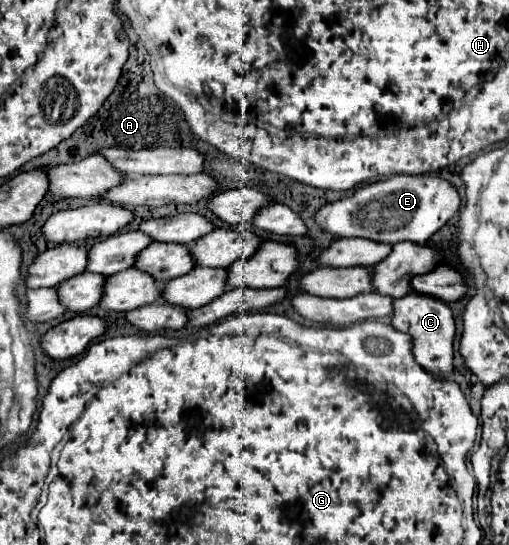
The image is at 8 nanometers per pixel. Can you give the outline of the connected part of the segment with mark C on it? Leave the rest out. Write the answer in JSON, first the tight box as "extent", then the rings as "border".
{"extent":[391,293,455,377],"border":[[[409,293],[393,303],[391,325],[397,331],[411,335],[413,341],[413,357],[415,361],[435,377],[449,377],[453,371],[453,337],[455,337],[455,321],[451,309],[433,297]]]}

